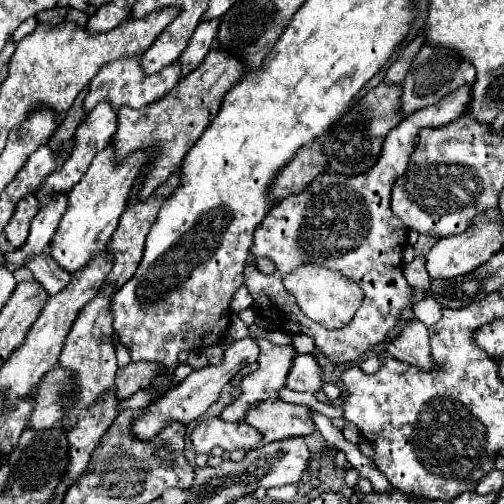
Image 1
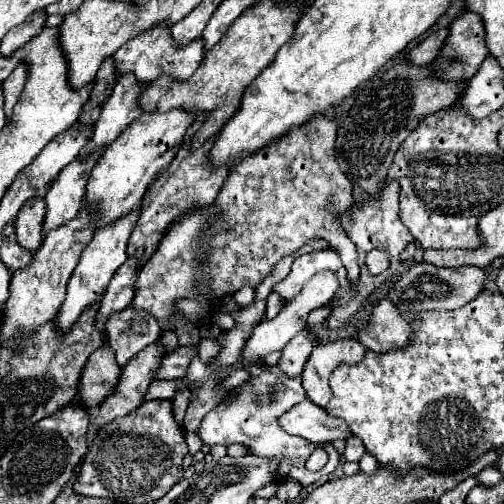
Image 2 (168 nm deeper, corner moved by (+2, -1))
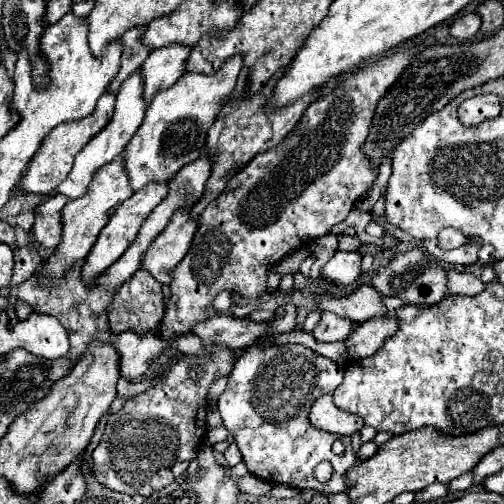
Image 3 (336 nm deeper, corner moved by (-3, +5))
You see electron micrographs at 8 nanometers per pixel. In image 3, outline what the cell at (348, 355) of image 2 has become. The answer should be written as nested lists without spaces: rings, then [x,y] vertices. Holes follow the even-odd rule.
[[[388,312],[384,316],[376,316],[360,326],[356,326],[354,332],[350,334],[350,338],[346,340],[350,358],[358,360],[358,358],[372,356],[374,352],[378,352],[384,346],[384,340],[388,340],[388,336],[394,336],[396,324],[398,324],[396,316]]]

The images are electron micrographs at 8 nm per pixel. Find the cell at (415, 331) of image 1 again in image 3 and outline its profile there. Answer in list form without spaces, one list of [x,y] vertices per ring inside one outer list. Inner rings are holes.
[[[358,286],[352,294],[348,296],[326,296],[326,294],[314,294],[312,296],[318,310],[322,312],[334,312],[338,316],[350,318],[358,324],[386,314],[386,306],[382,304],[382,294],[376,292],[372,286]]]

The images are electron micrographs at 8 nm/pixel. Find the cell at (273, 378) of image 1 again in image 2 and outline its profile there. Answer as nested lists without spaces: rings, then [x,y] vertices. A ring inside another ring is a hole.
[[[299,332],[295,338],[291,338],[291,342],[287,342],[287,346],[281,350],[281,358],[277,362],[279,370],[287,376],[287,378],[295,378],[303,372],[303,366],[313,350],[313,346],[317,344],[315,336],[309,336],[309,332]]]

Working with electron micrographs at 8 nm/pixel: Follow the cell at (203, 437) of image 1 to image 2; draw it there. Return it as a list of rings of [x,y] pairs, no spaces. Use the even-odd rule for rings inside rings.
[[[255,364],[255,366],[251,366],[251,380],[247,384],[239,386],[239,394],[235,398],[231,398],[227,404],[217,406],[215,410],[211,410],[203,418],[203,422],[201,422],[201,426],[199,426],[199,430],[195,434],[209,448],[217,446],[217,444],[229,446],[229,444],[241,442],[241,444],[247,444],[251,448],[251,452],[257,454],[257,456],[275,456],[275,458],[281,460],[277,480],[295,478],[303,486],[309,486],[309,484],[317,482],[319,478],[331,474],[337,468],[339,452],[331,444],[311,444],[311,442],[307,442],[303,438],[289,436],[279,426],[277,418],[285,410],[293,408],[301,400],[305,400],[305,390],[301,386],[301,378],[287,378],[287,376],[283,376],[279,372],[277,366],[265,368],[261,364]],[[317,448],[323,448],[329,454],[329,460],[327,460],[327,464],[319,472],[309,472],[305,468],[305,462]]]

